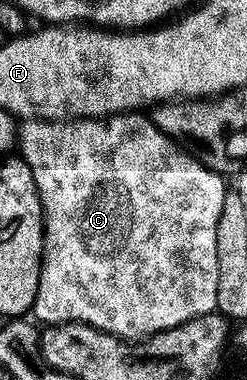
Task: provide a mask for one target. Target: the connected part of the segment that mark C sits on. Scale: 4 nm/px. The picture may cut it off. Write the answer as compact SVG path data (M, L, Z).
M143 114L108 116L106 120L28 120L19 133L18 151L29 170L33 170L33 178L43 203L43 273L33 309L33 316L40 320L40 325L88 324L119 340L142 342L196 320L198 316L210 316L216 311L217 222L221 222L221 210L225 210L225 198L229 191L229 185L223 181L226 179L220 173L209 170L190 152L161 134L155 123Z

